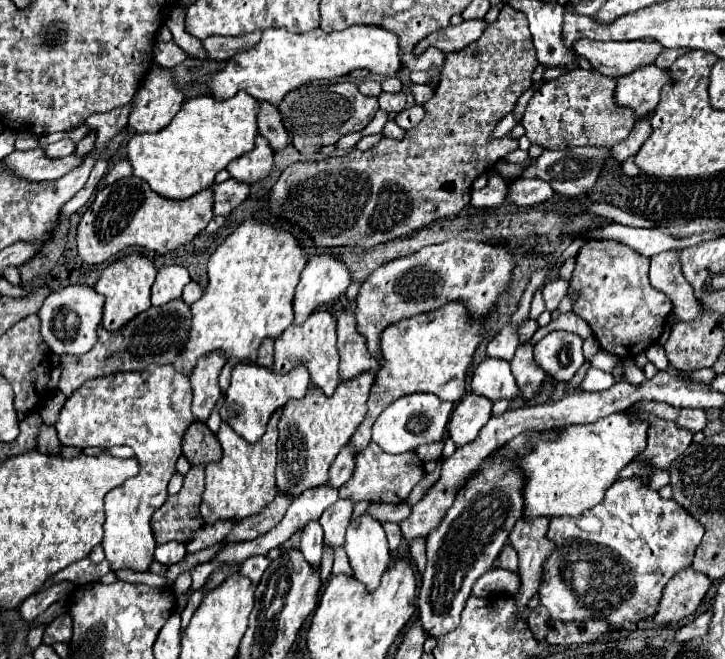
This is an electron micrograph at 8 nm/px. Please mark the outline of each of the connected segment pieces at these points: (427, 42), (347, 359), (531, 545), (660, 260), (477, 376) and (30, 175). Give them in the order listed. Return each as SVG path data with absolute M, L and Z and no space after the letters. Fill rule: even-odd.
M472 19L472 21L462 21L460 25L448 25L436 33L430 33L426 39L422 39L414 47L414 55L422 55L430 45L440 49L442 53L456 53L460 49L466 49L468 43L476 41L482 31L486 29L484 19Z
M342 313L338 317L338 353L340 381L348 381L362 373L378 369L378 359L370 355L366 347L366 337L356 331L354 313Z
M548 517L538 519L520 519L512 533L510 545L516 549L520 557L520 593L514 597L516 615L522 619L528 609L528 601L540 591L544 561L554 553L552 541L546 537Z
M664 251L656 257L652 257L650 283L658 291L664 291L666 297L670 297L670 301L674 305L672 313L680 321L692 321L702 315L702 307L696 301L690 283L682 275L678 251Z
M486 357L476 365L470 387L472 387L472 393L482 395L490 401L514 399L520 395L520 389L510 371L510 363L504 359L492 359L492 357Z
M38 147L32 151L14 151L12 155L4 159L4 163L16 175L26 177L30 181L52 181L76 169L76 165L80 165L82 159L84 157L76 157L76 155L68 155L62 159L50 159L46 157L44 149Z

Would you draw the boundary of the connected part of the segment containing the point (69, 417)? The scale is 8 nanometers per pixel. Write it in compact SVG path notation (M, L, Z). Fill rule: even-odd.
M150 365L144 373L134 371L120 371L114 375L98 377L86 382L71 397L66 399L60 417L56 421L58 439L62 445L70 447L114 447L114 445L128 445L134 449L136 459L140 463L140 473L134 479L126 479L122 483L122 491L110 491L106 495L106 559L112 565L112 571L118 569L134 569L134 571L148 571L156 541L150 529L152 513L168 499L168 481L174 475L174 467L178 457L182 455L182 437L186 429L194 423L192 411L192 389L190 379L184 377L174 365Z

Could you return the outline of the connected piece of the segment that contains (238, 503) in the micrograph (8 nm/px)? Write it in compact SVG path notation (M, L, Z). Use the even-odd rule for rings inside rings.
M280 411L272 415L268 421L268 429L256 443L246 443L240 435L236 435L226 423L222 423L218 431L218 441L222 445L222 459L218 463L210 463L206 467L206 489L202 495L200 513L208 525L216 521L240 521L252 515L258 515L274 497L276 497L276 483L274 483L274 467L276 467L276 441L278 441L278 423Z

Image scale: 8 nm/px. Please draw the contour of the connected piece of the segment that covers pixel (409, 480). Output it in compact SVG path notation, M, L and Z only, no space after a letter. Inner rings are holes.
M372 441L356 455L354 475L348 483L340 487L340 497L350 499L354 503L358 501L378 501L378 503L392 503L392 505L398 505L398 501L408 503L410 491L424 477L426 477L426 471L422 467L422 461L416 457L416 453L408 451L402 455L388 455Z

